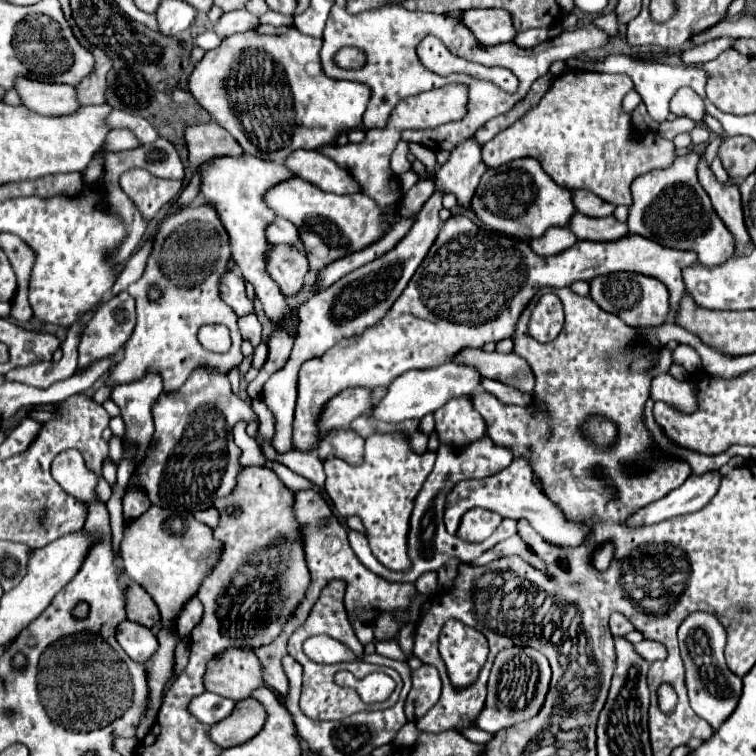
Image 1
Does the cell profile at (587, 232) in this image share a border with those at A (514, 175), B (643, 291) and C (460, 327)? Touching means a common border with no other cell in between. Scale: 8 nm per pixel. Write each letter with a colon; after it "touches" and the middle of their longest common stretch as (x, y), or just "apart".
A: touches (571, 219)
B: apart
C: touches (604, 241)

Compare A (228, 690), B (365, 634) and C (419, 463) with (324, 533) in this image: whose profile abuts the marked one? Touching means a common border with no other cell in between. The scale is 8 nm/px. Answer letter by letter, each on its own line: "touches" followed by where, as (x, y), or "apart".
A: touches (261, 666)
B: touches (361, 622)
C: touches (333, 507)

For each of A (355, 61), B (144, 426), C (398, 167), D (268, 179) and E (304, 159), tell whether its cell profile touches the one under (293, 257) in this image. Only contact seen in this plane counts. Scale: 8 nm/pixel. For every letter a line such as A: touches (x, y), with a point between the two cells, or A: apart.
A: apart
B: apart
C: apart
D: touches (271, 275)
E: apart

